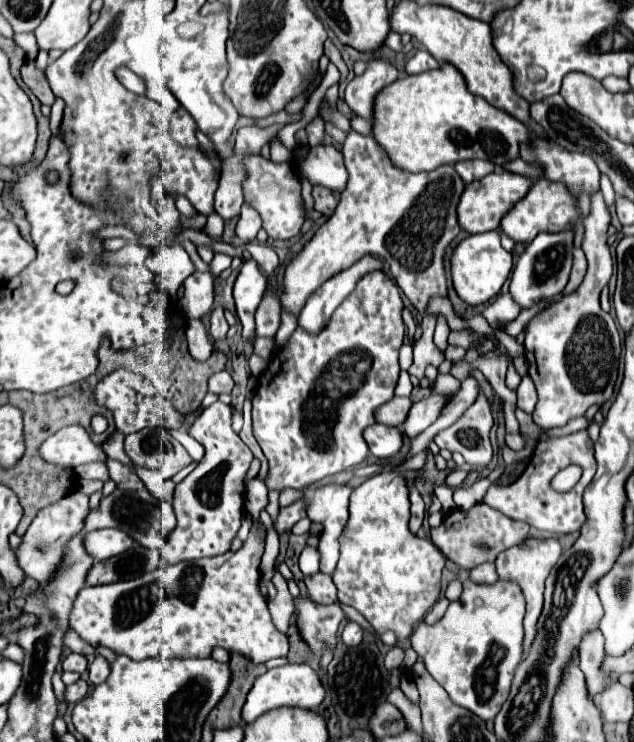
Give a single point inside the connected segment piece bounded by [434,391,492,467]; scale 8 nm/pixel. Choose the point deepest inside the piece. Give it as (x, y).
(470, 435)

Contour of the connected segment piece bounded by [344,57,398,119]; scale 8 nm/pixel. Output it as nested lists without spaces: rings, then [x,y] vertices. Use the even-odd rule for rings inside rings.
[[[370,57],[366,71],[358,77],[354,77],[346,91],[344,91],[344,101],[346,105],[360,117],[370,119],[372,117],[372,103],[376,93],[386,87],[388,83],[396,81],[398,69],[394,63],[390,63],[384,57]]]

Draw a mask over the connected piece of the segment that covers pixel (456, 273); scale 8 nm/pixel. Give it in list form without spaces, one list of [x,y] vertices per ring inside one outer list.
[[[486,231],[478,235],[468,235],[462,239],[450,257],[450,273],[452,273],[452,285],[462,301],[468,305],[480,305],[496,297],[508,279],[512,271],[512,255],[506,253],[500,245],[500,233],[498,231]]]

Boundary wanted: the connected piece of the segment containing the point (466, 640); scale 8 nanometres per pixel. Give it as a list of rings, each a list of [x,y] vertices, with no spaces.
[[[466,581],[462,597],[450,603],[446,615],[434,625],[420,623],[414,629],[410,641],[412,649],[422,655],[428,673],[446,689],[456,705],[476,713],[482,721],[492,721],[510,693],[516,665],[522,659],[522,619],[524,597],[514,581],[496,581],[494,585],[476,585],[472,581]]]

